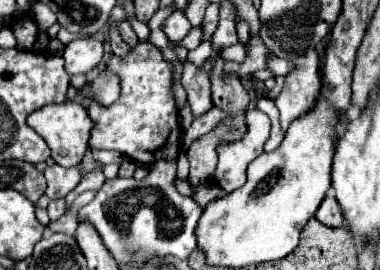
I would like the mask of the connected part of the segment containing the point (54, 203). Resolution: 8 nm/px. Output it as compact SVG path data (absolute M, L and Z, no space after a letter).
M60 198L60 200L50 200L50 204L48 204L48 216L50 216L52 222L58 220L58 218L64 214L64 210L66 210L64 198Z

